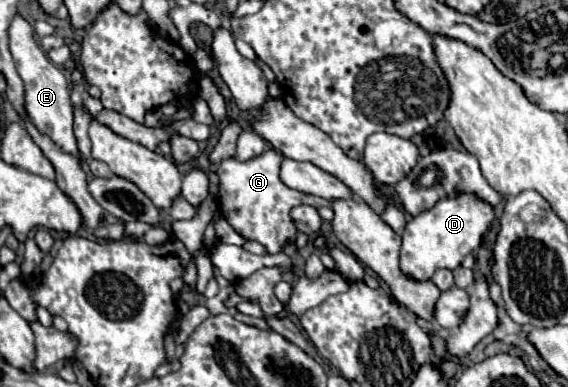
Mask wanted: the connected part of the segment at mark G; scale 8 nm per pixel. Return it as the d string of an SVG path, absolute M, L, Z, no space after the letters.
M269 149L249 161L239 161L235 157L223 159L223 165L217 171L217 175L219 175L217 205L219 205L219 211L223 213L223 219L227 219L227 223L245 239L261 243L265 247L267 255L281 253L287 243L295 241L297 227L289 215L293 207L323 205L321 197L293 191L279 181L281 161L283 161L283 155Z

